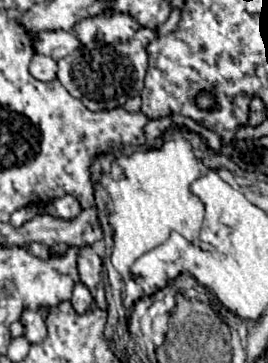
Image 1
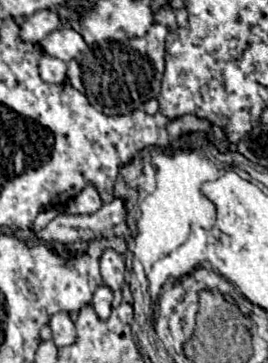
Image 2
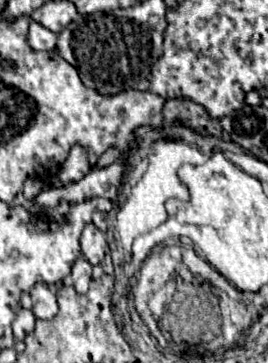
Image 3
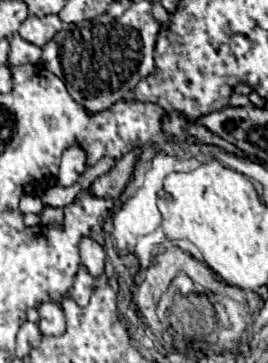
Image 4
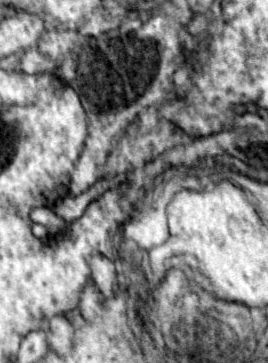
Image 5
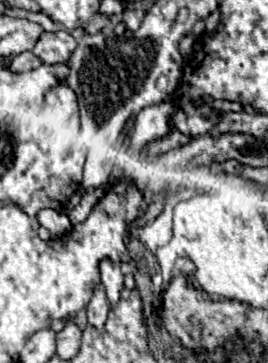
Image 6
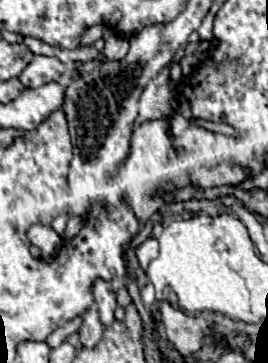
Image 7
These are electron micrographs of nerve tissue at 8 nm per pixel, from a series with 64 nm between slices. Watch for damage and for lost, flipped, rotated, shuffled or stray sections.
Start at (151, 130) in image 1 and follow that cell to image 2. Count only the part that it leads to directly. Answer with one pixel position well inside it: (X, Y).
(186, 124)

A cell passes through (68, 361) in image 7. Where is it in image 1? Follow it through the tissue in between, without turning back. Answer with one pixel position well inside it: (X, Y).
(35, 329)

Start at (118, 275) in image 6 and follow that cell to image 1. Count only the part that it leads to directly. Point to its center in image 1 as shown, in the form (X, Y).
(90, 267)

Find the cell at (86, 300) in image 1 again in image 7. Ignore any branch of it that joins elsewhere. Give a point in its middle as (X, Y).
(91, 331)

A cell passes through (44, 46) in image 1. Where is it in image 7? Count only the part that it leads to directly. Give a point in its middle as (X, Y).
(41, 71)

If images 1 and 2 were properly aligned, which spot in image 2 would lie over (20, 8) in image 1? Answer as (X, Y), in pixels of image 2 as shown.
(28, 10)

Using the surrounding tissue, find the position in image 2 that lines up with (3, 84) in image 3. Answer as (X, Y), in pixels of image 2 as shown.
(14, 119)

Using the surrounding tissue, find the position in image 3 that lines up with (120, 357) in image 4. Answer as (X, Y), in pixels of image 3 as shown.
(117, 350)

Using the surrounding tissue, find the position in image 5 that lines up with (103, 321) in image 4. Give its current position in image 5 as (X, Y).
(107, 334)

